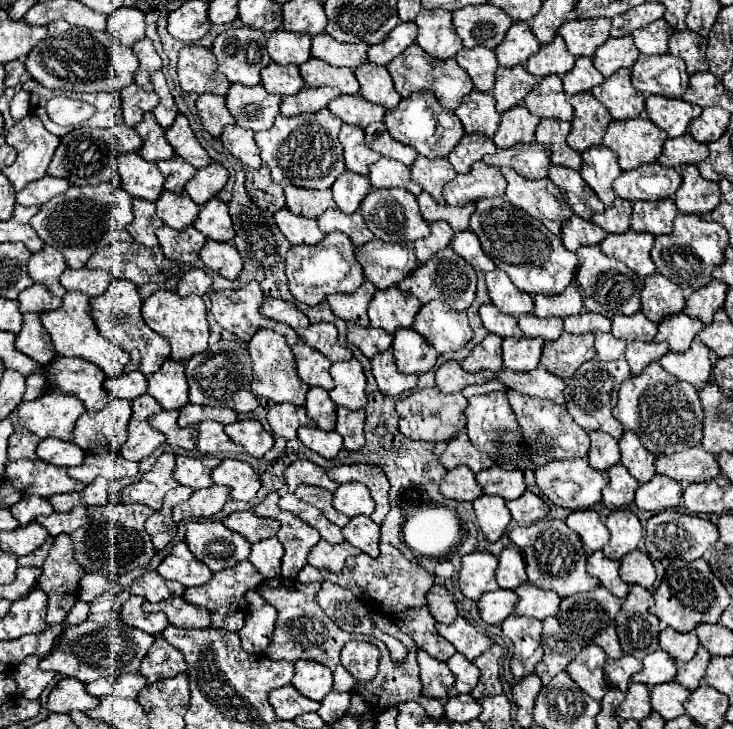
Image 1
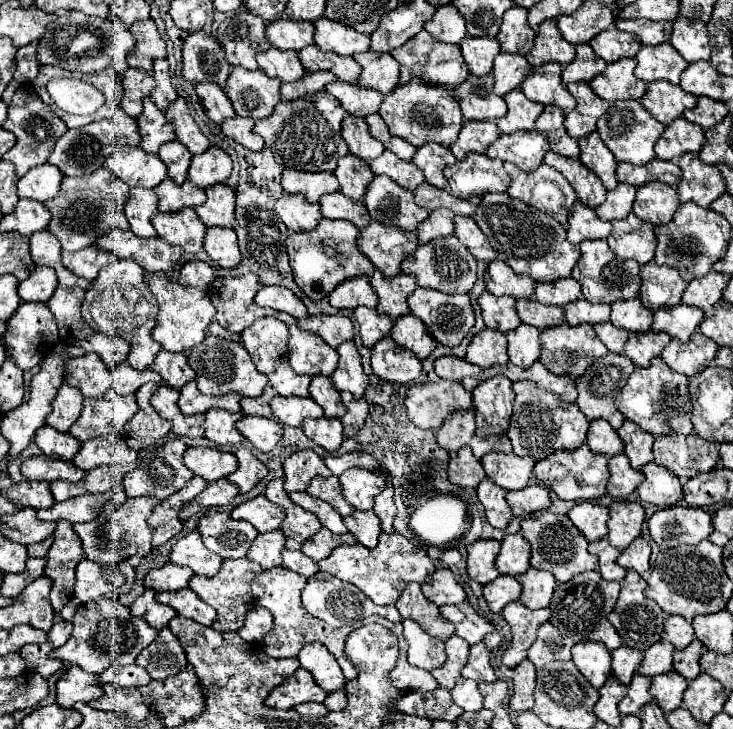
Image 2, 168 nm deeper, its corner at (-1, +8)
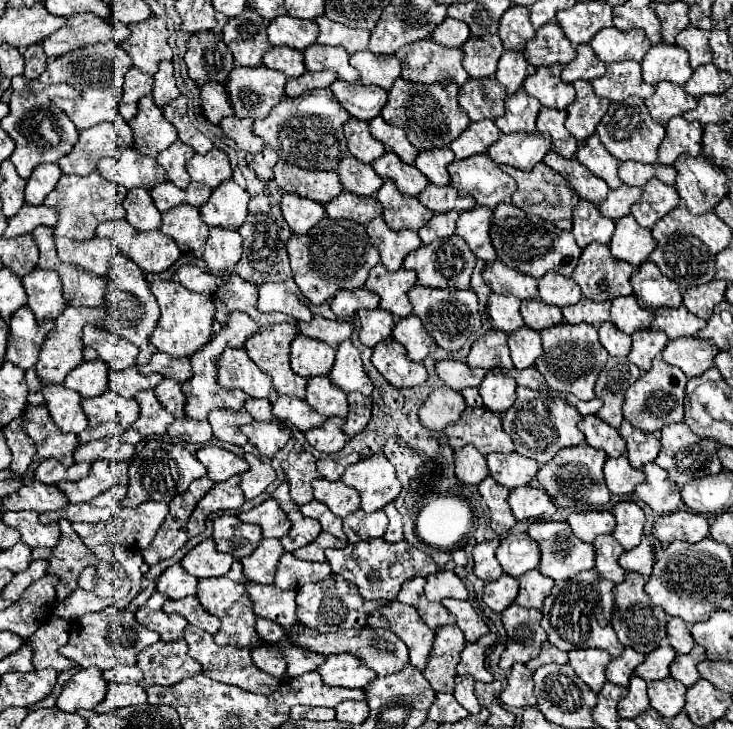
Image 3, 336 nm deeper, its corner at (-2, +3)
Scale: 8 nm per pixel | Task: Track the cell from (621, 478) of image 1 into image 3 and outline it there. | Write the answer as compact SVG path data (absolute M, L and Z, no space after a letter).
M626 455L608 457L604 463L604 477L606 485L614 495L632 493L638 483L644 481L644 473L640 469L630 467Z

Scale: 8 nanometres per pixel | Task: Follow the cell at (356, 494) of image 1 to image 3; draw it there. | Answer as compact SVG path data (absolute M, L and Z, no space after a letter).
M374 453L360 459L356 465L350 465L342 475L342 481L358 491L362 499L360 507L366 513L382 509L400 493L400 481L394 465L382 453Z

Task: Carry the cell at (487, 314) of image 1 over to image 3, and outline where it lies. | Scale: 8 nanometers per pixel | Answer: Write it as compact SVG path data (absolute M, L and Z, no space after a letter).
M492 293L488 299L488 315L490 315L492 329L512 333L512 331L524 327L524 319L518 309L520 309L518 299Z

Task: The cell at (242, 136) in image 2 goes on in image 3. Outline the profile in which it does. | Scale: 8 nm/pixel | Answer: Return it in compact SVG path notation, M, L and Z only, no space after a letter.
M230 115L220 121L220 127L226 137L230 137L240 149L248 153L260 153L264 149L264 143L252 133L252 123L252 119L240 119L236 115Z

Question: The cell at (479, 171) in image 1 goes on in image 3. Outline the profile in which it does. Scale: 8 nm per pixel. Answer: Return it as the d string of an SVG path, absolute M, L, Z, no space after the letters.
M486 153L472 155L462 161L454 159L448 173L458 195L472 195L478 205L488 209L508 201L516 191L514 179L506 175Z

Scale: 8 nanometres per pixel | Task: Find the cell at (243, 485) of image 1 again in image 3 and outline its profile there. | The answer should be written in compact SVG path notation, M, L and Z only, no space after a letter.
M244 453L244 459L250 463L250 469L242 473L242 491L246 499L254 499L266 491L266 487L276 479L276 471L270 463L260 461L254 453Z

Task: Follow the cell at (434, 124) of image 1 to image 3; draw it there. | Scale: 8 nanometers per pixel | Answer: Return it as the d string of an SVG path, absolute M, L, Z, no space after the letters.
M398 77L388 91L388 101L382 107L382 117L386 123L396 125L406 131L408 141L416 149L436 149L450 145L470 123L468 115L458 105L458 85L456 83L410 83Z

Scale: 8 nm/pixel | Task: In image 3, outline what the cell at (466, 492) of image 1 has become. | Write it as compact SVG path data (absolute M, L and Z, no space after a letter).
M466 445L460 451L456 451L454 465L456 465L456 477L462 483L478 485L484 477L488 477L486 457L474 445Z

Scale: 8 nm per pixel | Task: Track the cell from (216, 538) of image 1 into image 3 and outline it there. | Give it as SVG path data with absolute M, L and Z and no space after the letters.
M222 515L214 519L214 533L216 549L230 553L236 559L252 555L262 539L262 529L258 525L242 523L236 515Z

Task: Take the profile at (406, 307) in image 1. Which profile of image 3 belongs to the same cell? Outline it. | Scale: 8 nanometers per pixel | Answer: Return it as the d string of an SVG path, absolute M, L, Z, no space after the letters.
M380 263L370 271L366 289L380 295L380 309L390 311L396 319L404 319L412 313L412 303L408 301L408 289L416 285L416 273L408 269L388 271Z

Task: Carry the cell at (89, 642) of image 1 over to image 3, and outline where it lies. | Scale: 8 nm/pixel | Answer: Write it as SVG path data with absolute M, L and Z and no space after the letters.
M108 607L108 609L100 611L100 613L84 615L76 623L72 623L70 641L68 641L68 645L64 645L60 649L60 653L64 657L76 661L84 669L98 667L98 669L106 671L106 669L112 669L118 663L122 663L122 665L136 665L138 653L144 647L148 647L152 643L158 643L158 641L160 641L160 635L150 631L150 629L146 629L144 625L140 625L134 619L134 613L130 613L126 609Z

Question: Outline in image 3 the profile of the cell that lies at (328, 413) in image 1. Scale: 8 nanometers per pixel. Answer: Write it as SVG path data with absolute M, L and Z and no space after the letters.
M310 377L306 387L306 401L320 411L324 417L346 417L348 415L348 401L346 393L342 393L328 377Z

